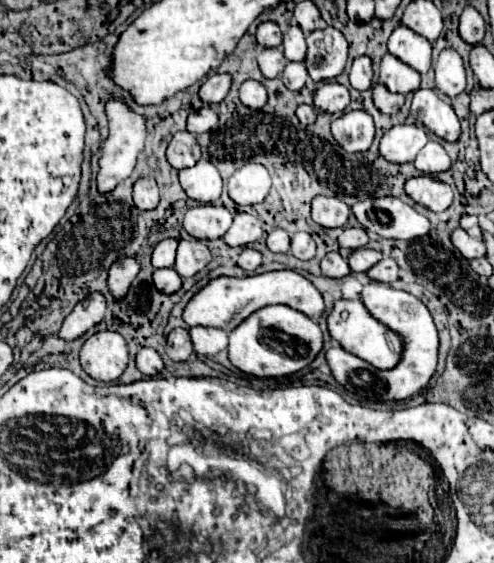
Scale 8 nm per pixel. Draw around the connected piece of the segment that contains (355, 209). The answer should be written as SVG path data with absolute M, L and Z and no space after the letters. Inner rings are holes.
M367 198L351 206L351 212L365 230L383 238L413 240L429 232L429 220L399 198Z

